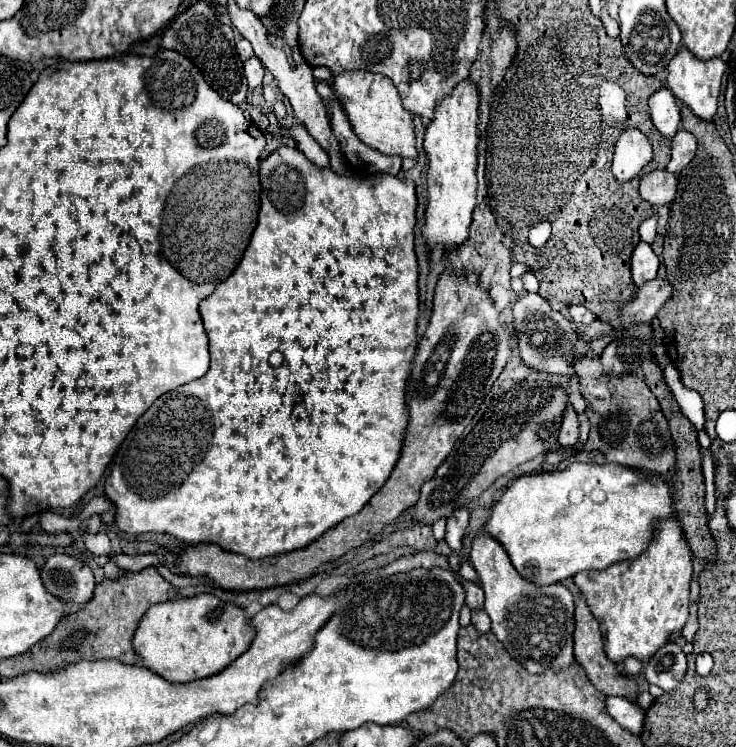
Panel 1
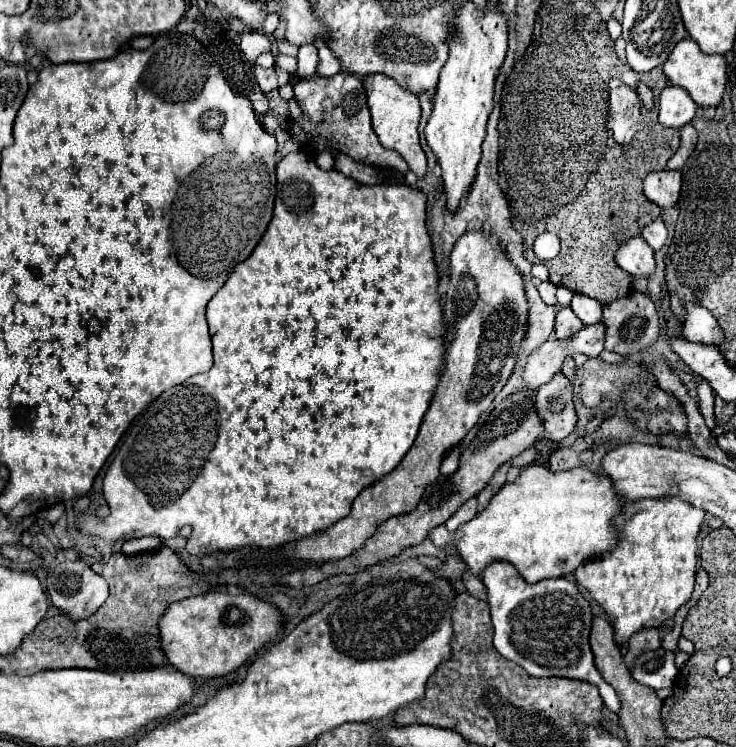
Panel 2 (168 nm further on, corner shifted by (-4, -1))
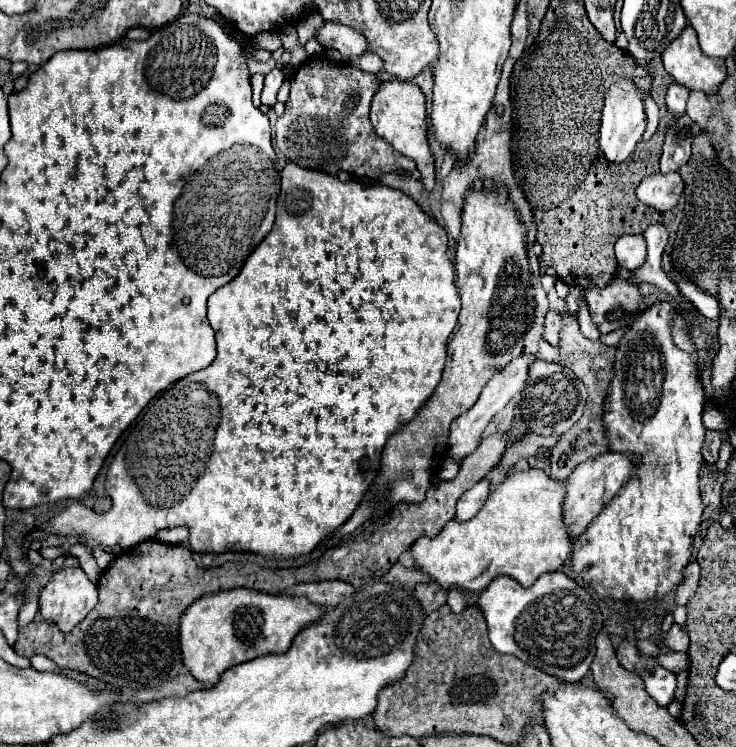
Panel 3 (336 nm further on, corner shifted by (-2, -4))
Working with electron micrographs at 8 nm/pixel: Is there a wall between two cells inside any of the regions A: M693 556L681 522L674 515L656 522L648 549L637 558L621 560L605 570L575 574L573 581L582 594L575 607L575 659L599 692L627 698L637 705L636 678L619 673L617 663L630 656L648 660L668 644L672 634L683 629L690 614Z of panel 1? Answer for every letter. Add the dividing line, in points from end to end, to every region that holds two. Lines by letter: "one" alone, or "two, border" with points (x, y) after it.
A: two, border (581, 595), (598, 623), (604, 652), (616, 663)

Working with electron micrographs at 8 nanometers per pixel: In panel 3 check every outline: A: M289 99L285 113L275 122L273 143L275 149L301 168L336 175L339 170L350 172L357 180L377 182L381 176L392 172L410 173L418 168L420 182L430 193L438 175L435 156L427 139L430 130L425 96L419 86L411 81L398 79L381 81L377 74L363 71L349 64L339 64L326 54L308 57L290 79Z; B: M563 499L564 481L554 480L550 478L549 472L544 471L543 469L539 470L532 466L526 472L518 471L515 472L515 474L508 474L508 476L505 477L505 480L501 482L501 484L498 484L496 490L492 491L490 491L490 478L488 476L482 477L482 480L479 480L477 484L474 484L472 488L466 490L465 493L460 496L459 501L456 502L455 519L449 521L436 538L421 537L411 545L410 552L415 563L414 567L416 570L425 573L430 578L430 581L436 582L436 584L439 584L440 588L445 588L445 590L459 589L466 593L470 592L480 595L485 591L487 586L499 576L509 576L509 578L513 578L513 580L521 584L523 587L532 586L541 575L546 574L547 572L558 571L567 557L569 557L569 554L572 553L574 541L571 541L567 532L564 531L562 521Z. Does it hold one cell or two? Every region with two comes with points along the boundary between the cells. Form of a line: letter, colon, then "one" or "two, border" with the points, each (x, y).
A: two, border (382, 82), (372, 95), (369, 106), (369, 121), (381, 137), (408, 156), (416, 166)
B: two, border (490, 491), (482, 506), (471, 517), (462, 521), (455, 519)

